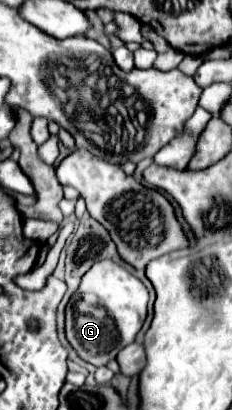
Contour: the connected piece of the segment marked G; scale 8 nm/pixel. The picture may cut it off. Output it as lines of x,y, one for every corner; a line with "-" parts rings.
96,261
66,307
66,337
76,353
94,367
108,365
118,351
132,343
146,319
148,289
114,261

